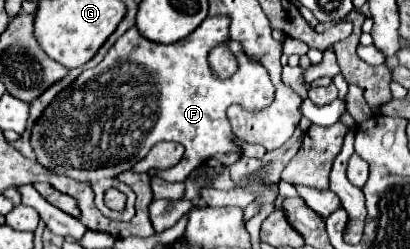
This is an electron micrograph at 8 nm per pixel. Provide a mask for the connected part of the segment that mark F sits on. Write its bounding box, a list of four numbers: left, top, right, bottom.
[30,16,275,221]

